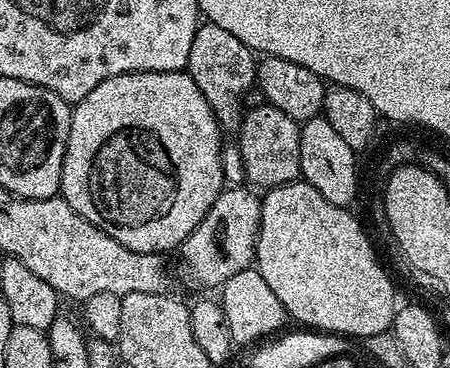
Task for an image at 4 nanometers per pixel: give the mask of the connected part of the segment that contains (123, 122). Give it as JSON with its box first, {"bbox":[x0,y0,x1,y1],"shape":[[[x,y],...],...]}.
{"bbox":[61,70,225,255],"shape":[[[186,70],[182,71],[138,71],[132,75],[118,75],[109,77],[97,85],[79,103],[74,104],[71,113],[71,124],[69,125],[69,137],[67,138],[67,148],[63,158],[63,172],[61,173],[61,197],[66,201],[74,211],[85,221],[97,225],[113,241],[121,241],[125,249],[133,249],[137,253],[146,255],[157,255],[168,253],[174,249],[182,248],[183,242],[201,225],[205,213],[217,201],[217,197],[225,189],[225,180],[223,178],[222,163],[225,143],[223,143],[224,132],[218,120],[215,119],[214,111],[210,108],[209,101],[205,99],[201,90],[197,87],[197,82]]]}

